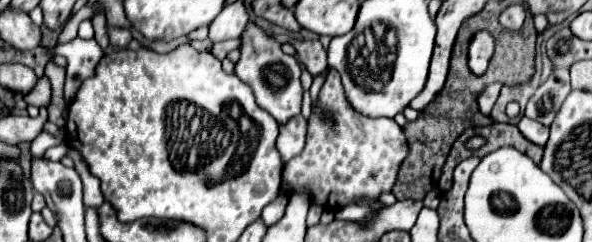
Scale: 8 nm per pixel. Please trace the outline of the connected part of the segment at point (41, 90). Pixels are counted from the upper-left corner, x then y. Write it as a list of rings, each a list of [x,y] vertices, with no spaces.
[[[43,76],[37,86],[25,96],[25,102],[31,104],[31,106],[37,106],[37,108],[47,108],[49,106],[49,100],[51,100],[51,84],[49,80]]]

